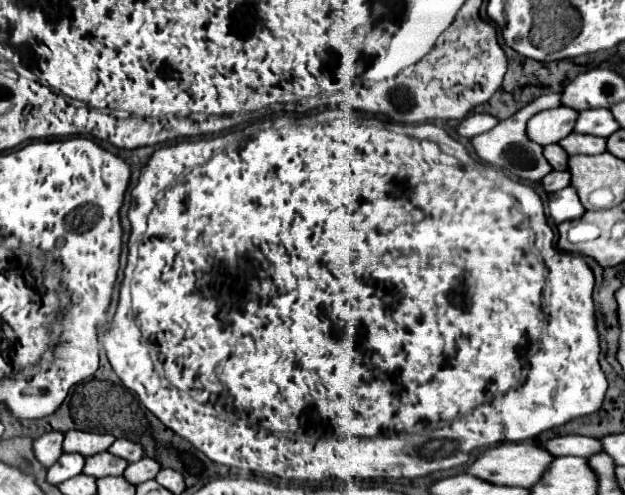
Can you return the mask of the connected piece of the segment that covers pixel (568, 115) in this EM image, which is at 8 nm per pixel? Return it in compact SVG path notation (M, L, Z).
M568 106L542 110L528 120L528 138L542 146L556 144L574 130L576 120L578 112Z

